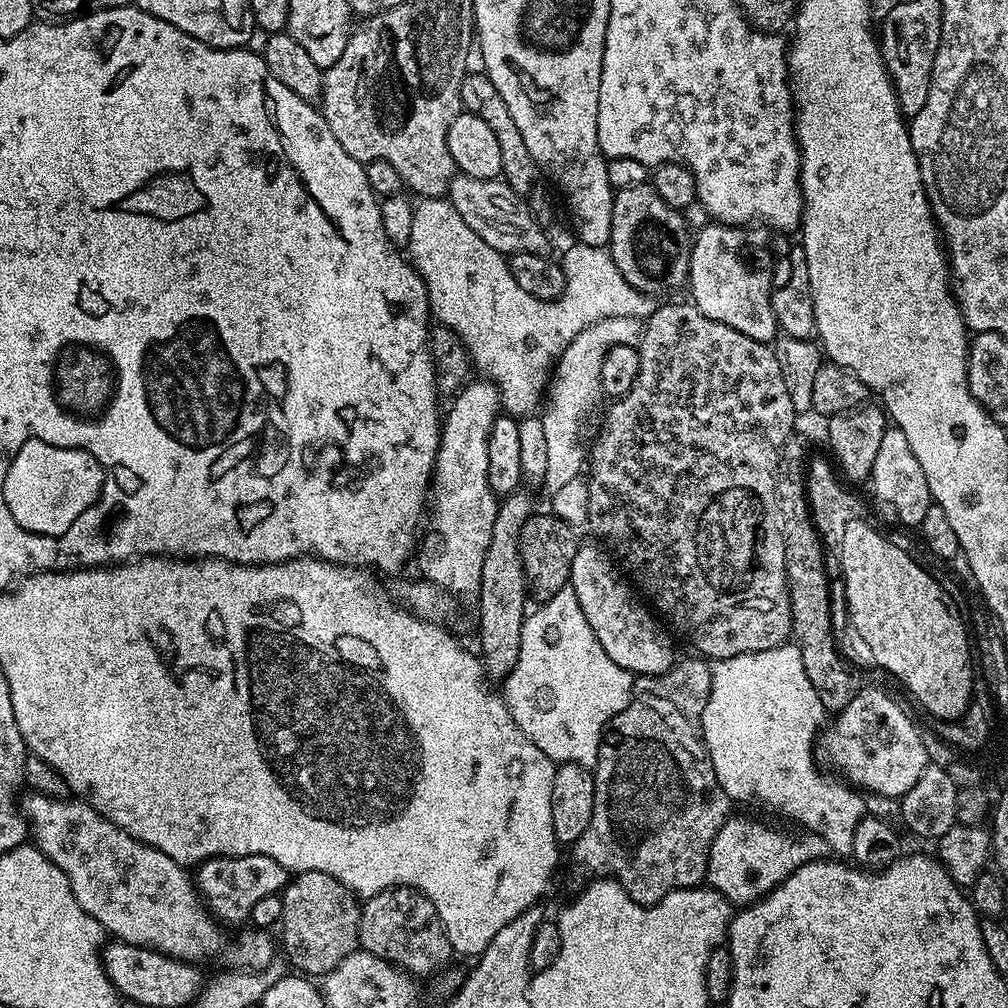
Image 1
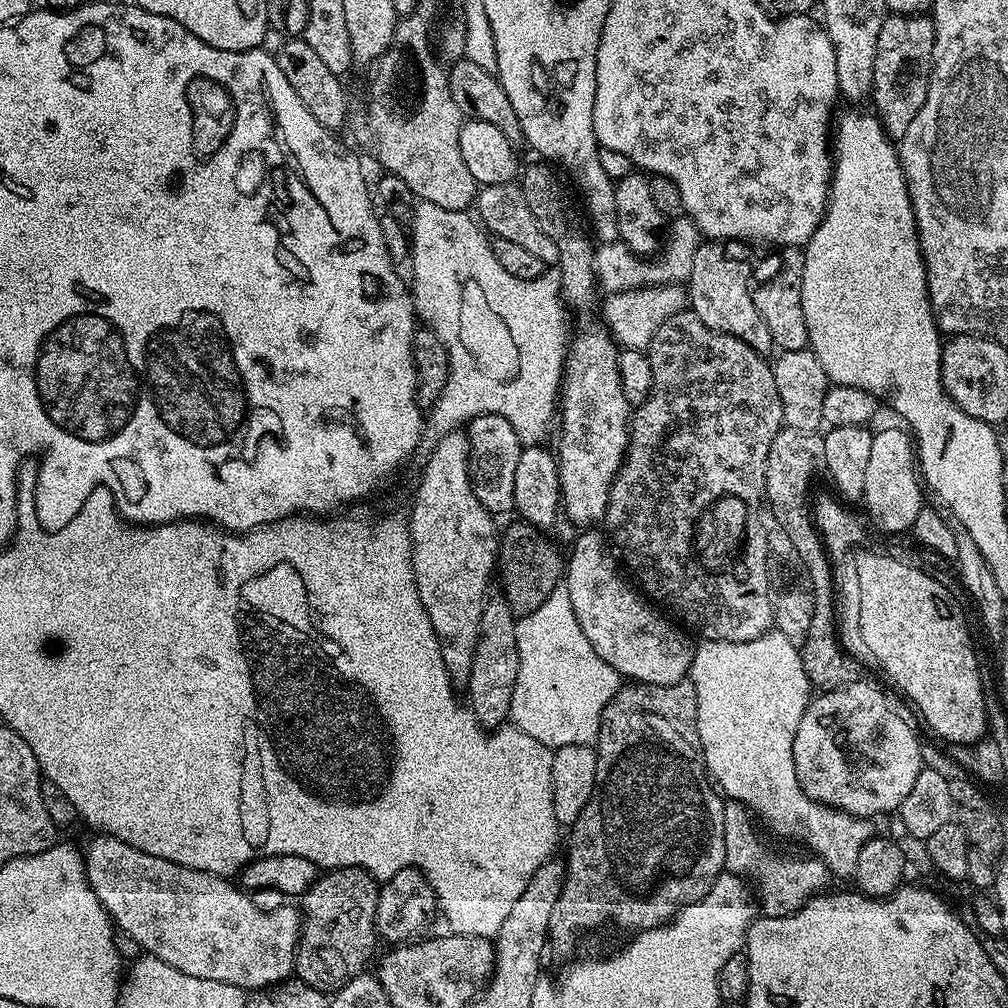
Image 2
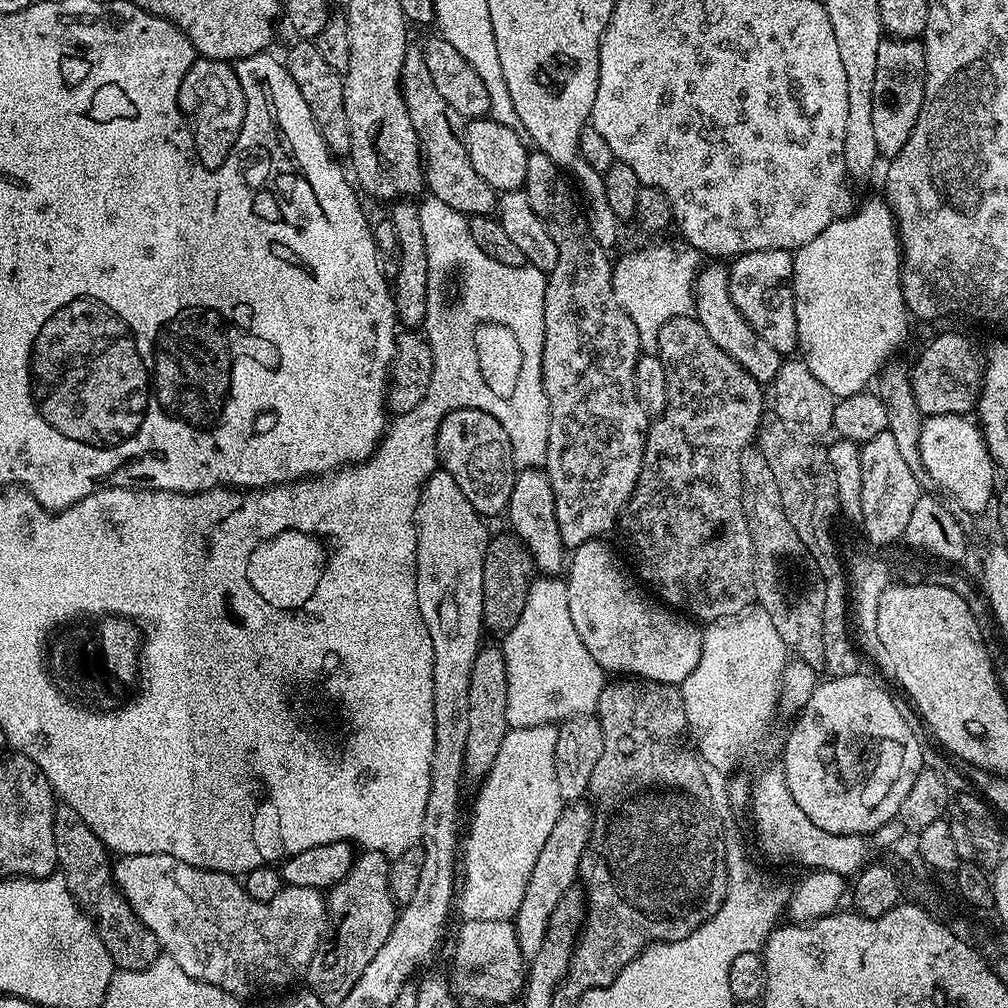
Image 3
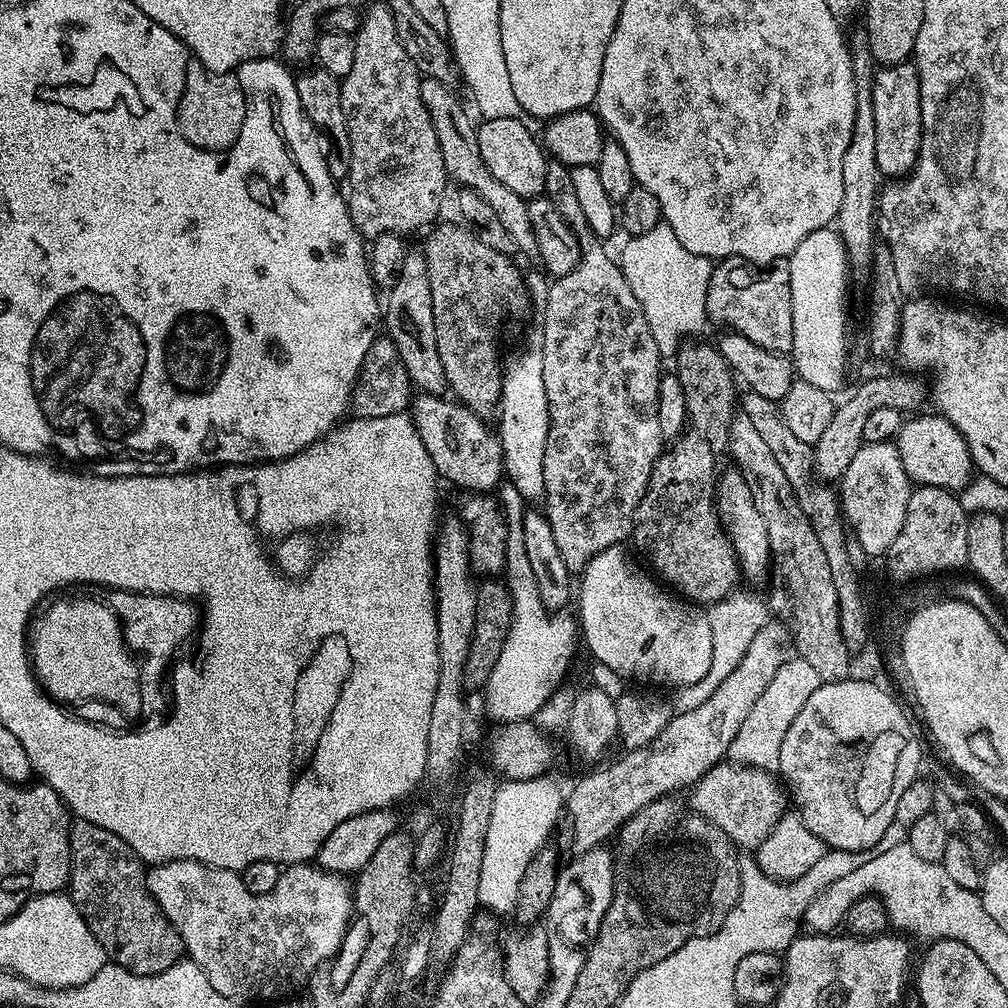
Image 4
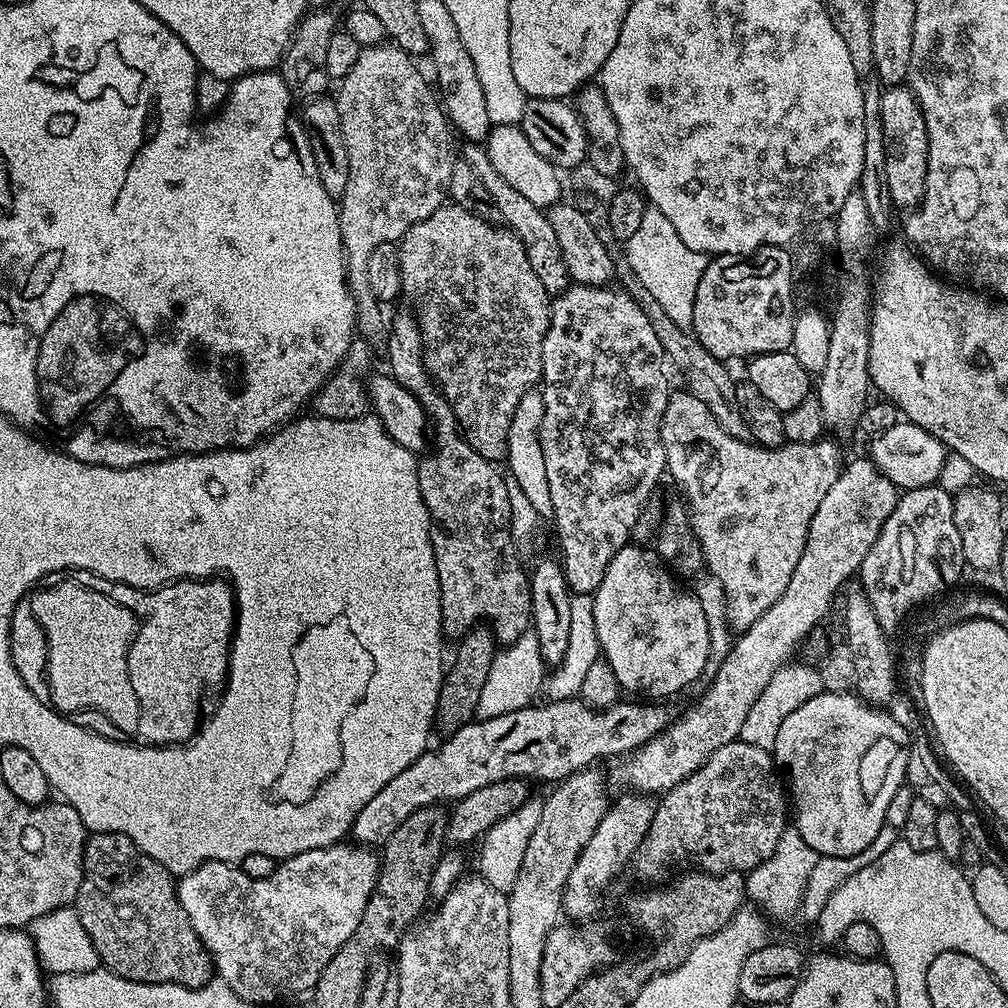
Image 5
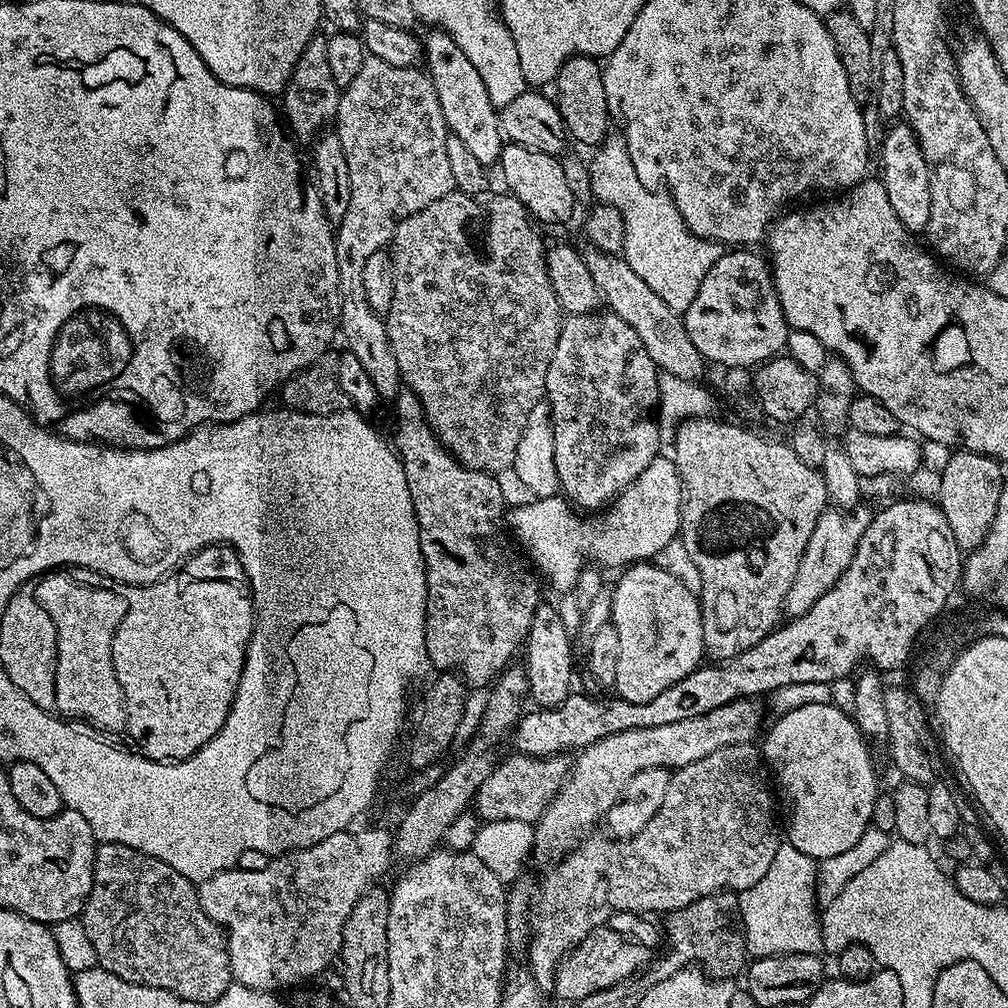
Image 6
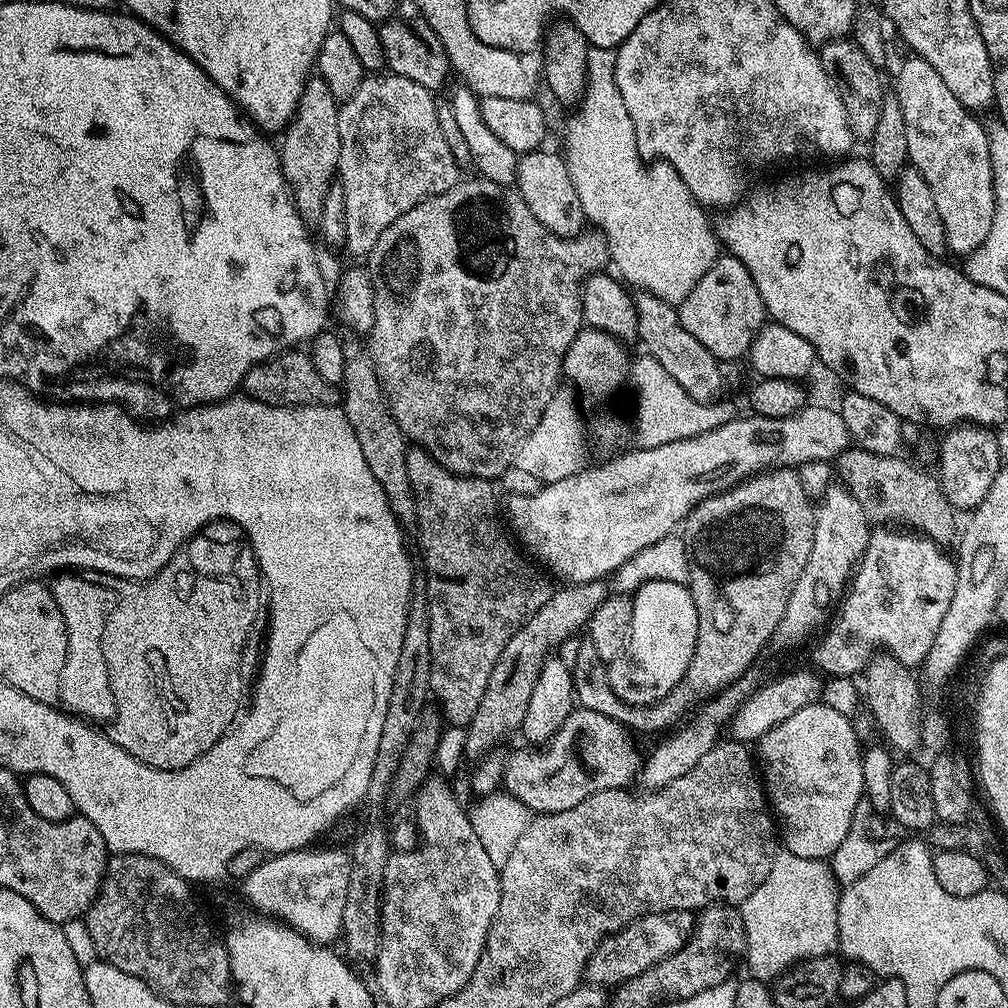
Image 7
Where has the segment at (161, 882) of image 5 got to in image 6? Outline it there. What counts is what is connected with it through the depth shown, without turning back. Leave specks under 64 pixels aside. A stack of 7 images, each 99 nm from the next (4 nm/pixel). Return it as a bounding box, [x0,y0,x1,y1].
[78,843,234,1004]

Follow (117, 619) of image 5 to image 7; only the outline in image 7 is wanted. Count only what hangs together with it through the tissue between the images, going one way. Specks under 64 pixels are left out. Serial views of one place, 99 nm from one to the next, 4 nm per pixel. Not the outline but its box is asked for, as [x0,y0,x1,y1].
[50,574,118,722]

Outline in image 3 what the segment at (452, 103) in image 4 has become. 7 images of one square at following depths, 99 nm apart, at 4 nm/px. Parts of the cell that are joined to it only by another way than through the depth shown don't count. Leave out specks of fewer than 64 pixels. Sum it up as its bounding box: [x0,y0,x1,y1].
[400,47,498,218]

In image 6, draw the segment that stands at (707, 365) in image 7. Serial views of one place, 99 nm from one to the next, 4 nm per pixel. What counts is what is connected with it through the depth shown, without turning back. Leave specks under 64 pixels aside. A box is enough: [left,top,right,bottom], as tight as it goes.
[582,247,706,381]

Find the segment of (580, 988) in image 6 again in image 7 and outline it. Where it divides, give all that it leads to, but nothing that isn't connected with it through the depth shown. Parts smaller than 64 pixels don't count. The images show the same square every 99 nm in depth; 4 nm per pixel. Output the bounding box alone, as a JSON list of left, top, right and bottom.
[583,908,696,986]

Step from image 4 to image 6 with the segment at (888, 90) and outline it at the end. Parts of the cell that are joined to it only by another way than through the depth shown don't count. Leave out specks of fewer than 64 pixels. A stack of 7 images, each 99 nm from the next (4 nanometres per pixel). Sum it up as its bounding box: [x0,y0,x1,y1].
[878,122,932,234]

